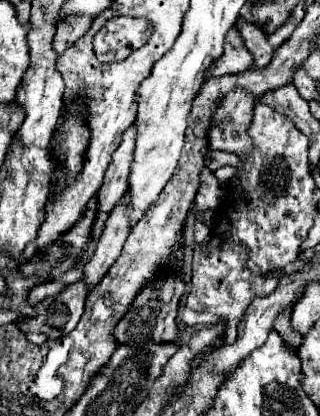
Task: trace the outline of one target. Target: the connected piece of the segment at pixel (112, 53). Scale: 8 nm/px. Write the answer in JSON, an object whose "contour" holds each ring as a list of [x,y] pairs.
{"contour":[[[115,17],[106,22],[104,28],[94,36],[94,54],[100,62],[122,62],[134,50],[144,46],[152,32],[146,18]]]}

